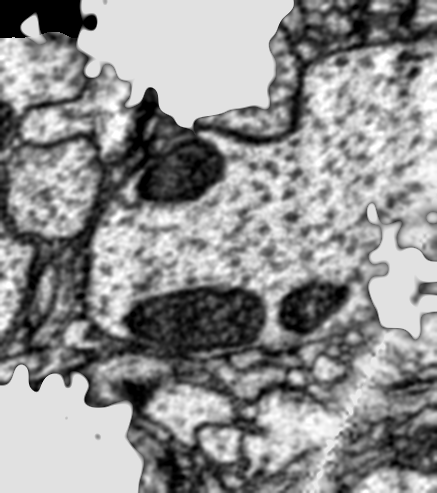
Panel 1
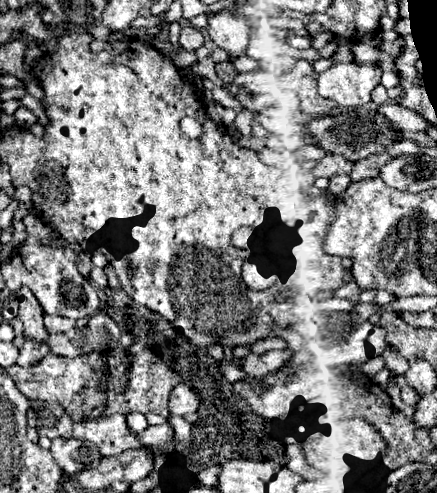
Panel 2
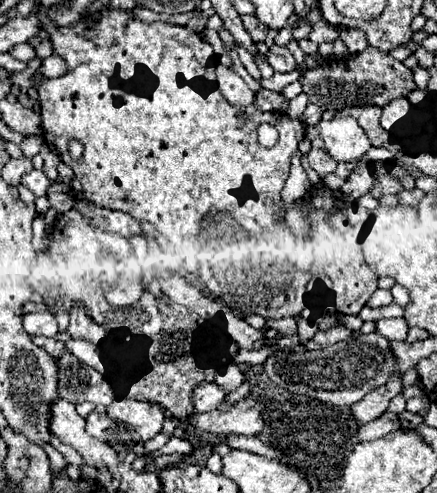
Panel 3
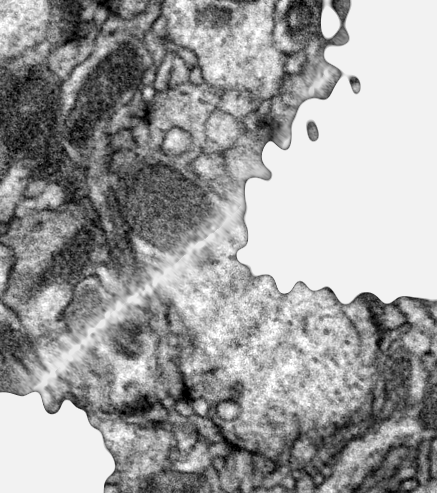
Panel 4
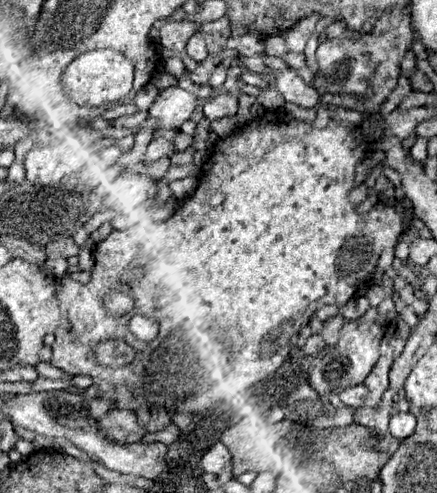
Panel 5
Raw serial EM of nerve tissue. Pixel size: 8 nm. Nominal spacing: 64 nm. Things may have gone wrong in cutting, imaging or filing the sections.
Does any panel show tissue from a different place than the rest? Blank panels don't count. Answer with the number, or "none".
1

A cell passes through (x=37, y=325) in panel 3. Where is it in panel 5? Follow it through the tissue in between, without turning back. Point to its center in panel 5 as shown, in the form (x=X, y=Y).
(x=401, y=424)

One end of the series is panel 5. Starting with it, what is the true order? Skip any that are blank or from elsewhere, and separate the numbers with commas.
5, 2, 4, 3

